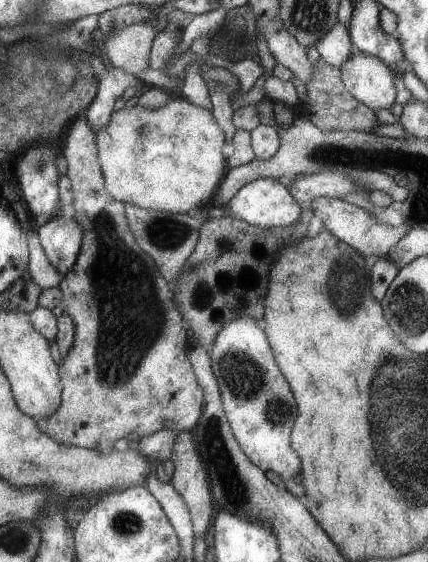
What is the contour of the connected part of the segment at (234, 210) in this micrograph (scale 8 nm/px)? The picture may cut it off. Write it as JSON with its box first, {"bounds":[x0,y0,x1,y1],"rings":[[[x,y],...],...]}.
{"bounds":[224,177,302,228],"rings":[[[272,177],[258,178],[241,187],[234,197],[227,203],[224,213],[234,218],[244,220],[253,226],[263,228],[285,227],[296,225],[302,217],[301,204],[295,200],[291,190],[278,179]]]}

